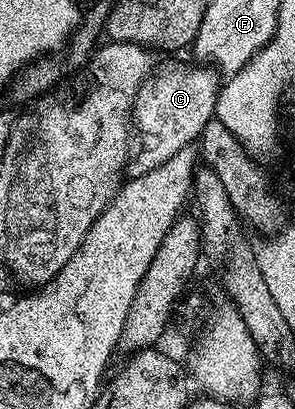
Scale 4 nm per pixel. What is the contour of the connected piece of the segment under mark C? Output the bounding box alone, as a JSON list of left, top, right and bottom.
[132,62,218,172]

